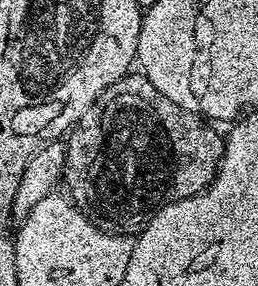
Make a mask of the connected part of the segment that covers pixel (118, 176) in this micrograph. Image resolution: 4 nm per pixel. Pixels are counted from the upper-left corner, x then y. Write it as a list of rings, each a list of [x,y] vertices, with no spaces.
[[[129,74],[127,79],[113,83],[104,95],[105,98],[115,98],[118,123],[97,123],[94,119],[87,123],[79,122],[69,132],[70,139],[65,140],[66,164],[61,178],[64,185],[66,183],[65,190],[87,212],[99,211],[103,219],[101,222],[107,228],[134,237],[161,207],[177,199],[192,199],[202,194],[221,160],[224,139],[210,128],[213,126],[201,114],[185,111],[180,105],[168,101],[168,97],[164,97],[164,93],[160,93],[144,74]]]

